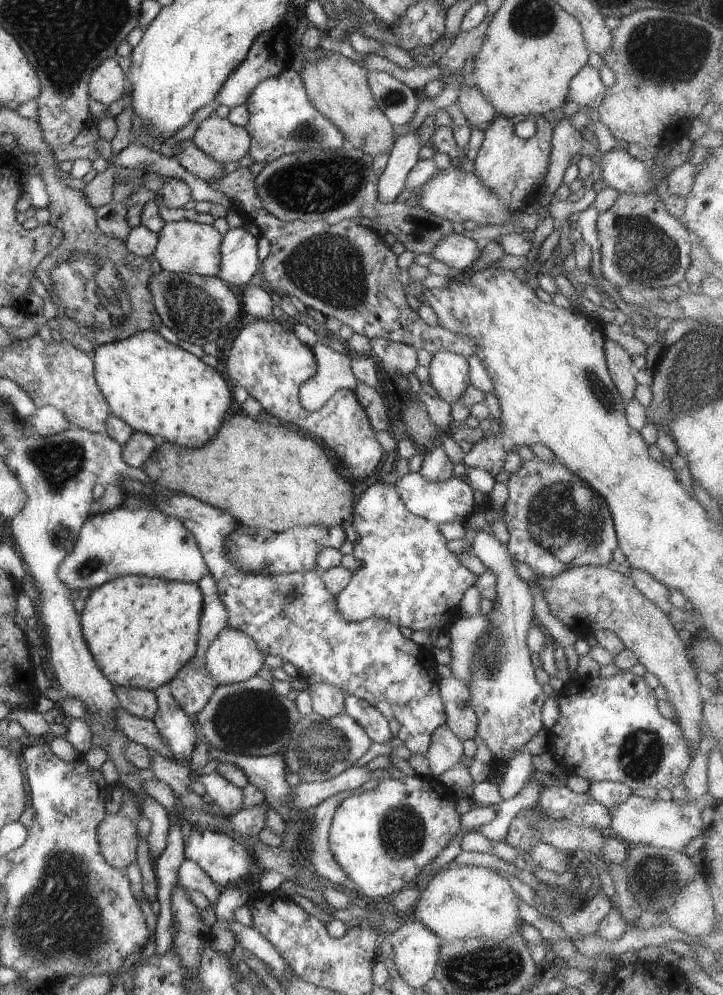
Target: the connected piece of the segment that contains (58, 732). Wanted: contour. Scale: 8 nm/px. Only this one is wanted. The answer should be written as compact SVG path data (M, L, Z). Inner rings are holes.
M14 710L7 713L5 720L17 720L25 729L29 739L44 739L52 737L63 737L68 728L65 723L53 723L45 715L36 710Z

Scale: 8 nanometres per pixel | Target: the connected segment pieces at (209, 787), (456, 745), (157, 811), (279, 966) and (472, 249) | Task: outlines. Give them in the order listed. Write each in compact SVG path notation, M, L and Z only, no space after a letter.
M216 769L200 778L200 782L206 789L205 798L212 804L217 804L226 816L232 816L242 810L242 800L244 800L242 790L230 784L222 774L216 772Z
M444 726L437 728L426 751L426 760L434 777L451 770L463 755L463 742Z
M152 796L147 797L142 803L141 815L151 822L147 844L151 865L155 866L156 860L164 852L167 845L170 819L164 807Z
M236 920L228 924L228 930L232 930L236 943L263 960L267 966L272 968L276 977L282 979L285 972L290 973L289 965L286 964L284 958L278 954L276 948L258 930Z
M453 232L438 242L431 256L433 260L444 262L450 268L466 271L478 260L482 247L483 242Z

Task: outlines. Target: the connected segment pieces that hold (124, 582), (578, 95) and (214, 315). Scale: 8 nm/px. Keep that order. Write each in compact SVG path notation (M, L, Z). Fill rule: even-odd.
M134 575L119 576L118 578L109 580L106 584L102 584L102 586L99 586L98 588L94 588L94 590L91 590L85 601L86 604L84 610L79 614L82 634L90 649L90 654L94 657L94 662L96 662L98 668L100 668L102 674L110 680L110 684L113 684L115 687L123 686L124 688L139 688L155 691L159 686L169 684L169 681L171 681L174 676L180 672L180 669L184 668L184 665L190 662L190 658L196 654L199 620L203 613L203 607L206 604L202 590L198 588L198 583L186 584L186 582L176 582Z
M586 64L580 68L578 74L570 80L568 100L590 109L597 109L604 96L606 86L600 79L599 70Z
M160 270L152 275L148 284L154 310L164 326L174 331L181 341L203 347L218 340L220 334L240 316L239 292L216 276L174 273Z

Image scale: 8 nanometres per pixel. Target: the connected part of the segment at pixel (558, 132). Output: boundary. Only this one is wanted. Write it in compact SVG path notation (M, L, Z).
M564 118L555 124L551 136L552 154L543 185L545 193L553 197L560 184L570 160L582 150L582 134L570 124L569 118Z

